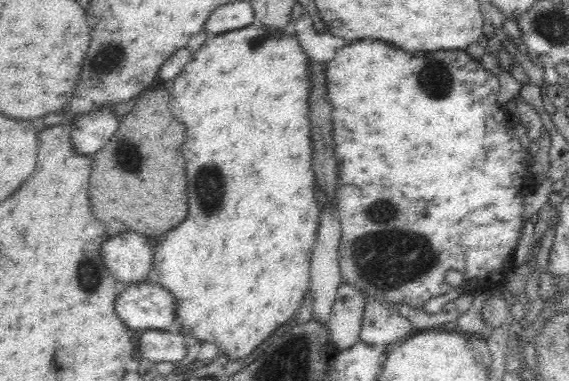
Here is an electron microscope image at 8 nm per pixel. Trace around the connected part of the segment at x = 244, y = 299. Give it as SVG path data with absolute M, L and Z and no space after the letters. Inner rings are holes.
M254 20L249 26L244 26L243 28L238 28L237 30L230 30L229 32L222 32L216 35L209 34L206 38L205 44L201 48L192 54L193 58L189 61L189 64L181 70L179 76L173 79L170 83L173 84L171 88L171 96L169 96L169 106L175 114L175 118L179 122L183 122L187 126L187 138L185 138L185 160L187 160L187 190L189 190L189 214L187 218L177 224L177 228L169 230L163 234L163 238L157 242L157 246L153 247L153 258L152 258L152 268L157 273L157 283L159 283L165 290L168 290L176 300L176 321L180 324L180 328L185 332L188 332L193 338L200 340L201 342L211 342L215 344L219 350L223 350L223 356L229 358L231 362L235 360L243 360L245 356L249 356L255 346L259 346L267 336L271 336L281 324L285 324L291 316L294 316L295 310L301 306L305 294L309 290L309 262L311 262L311 248L313 248L313 242L315 242L315 232L317 232L317 222L319 222L319 204L315 202L315 190L313 190L313 170L311 170L311 154L313 154L313 148L311 148L311 138L309 138L309 110L307 110L307 100L309 100L310 93L310 78L309 67L308 67L308 57L305 55L304 49L301 49L299 41L295 37L289 37L285 33L279 33L273 30L265 28L258 20Z

